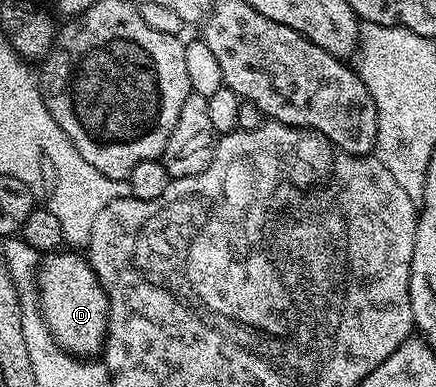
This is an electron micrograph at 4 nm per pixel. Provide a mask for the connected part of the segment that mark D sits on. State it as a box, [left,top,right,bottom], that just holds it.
[35,250,109,358]

